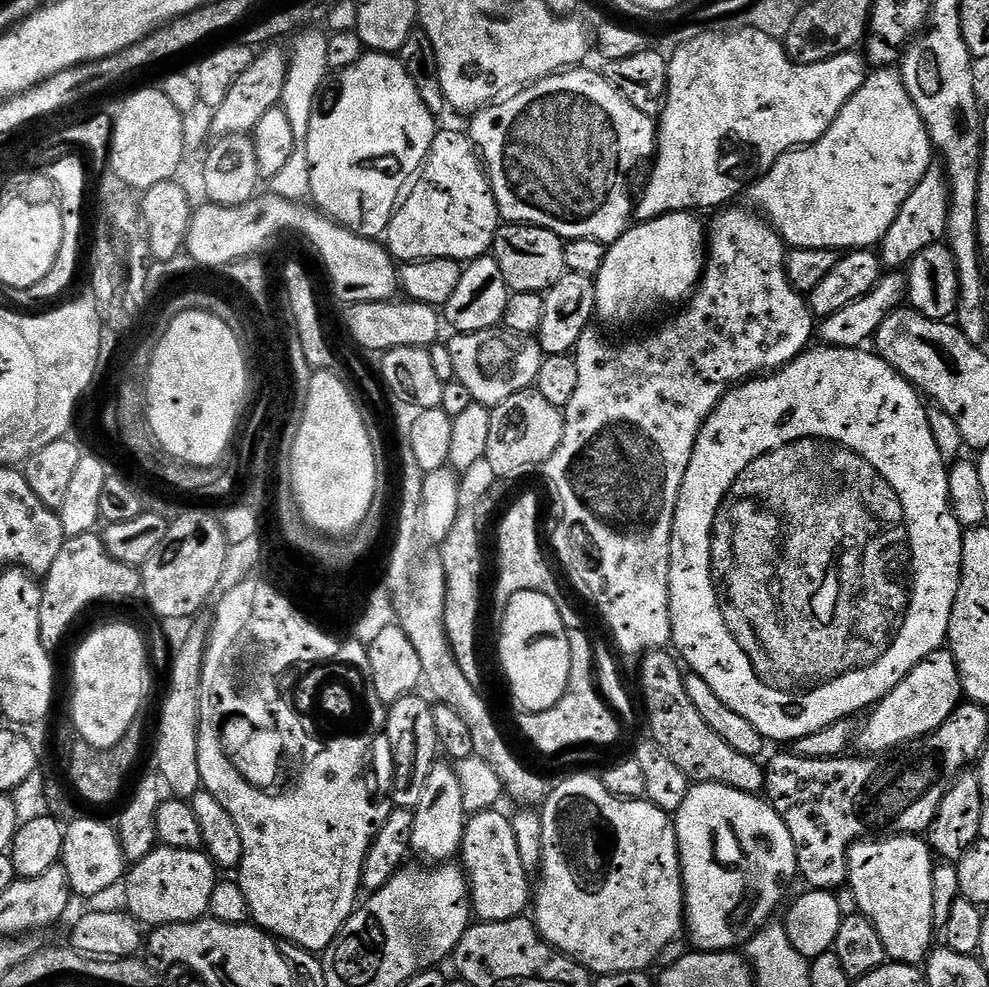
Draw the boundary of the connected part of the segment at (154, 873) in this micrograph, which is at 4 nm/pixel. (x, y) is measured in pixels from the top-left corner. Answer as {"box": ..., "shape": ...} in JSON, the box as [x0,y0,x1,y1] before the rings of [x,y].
{"box":[123,846,218,926],"shape":[[[156,846],[149,853],[148,856],[142,858],[140,861],[133,863],[131,867],[127,869],[126,879],[123,884],[126,888],[126,902],[127,913],[134,919],[139,920],[141,925],[144,926],[159,926],[162,924],[189,924],[191,920],[198,920],[209,915],[208,907],[210,906],[210,894],[214,894],[214,886],[218,879],[218,869],[207,854],[200,850],[178,850],[177,848],[165,848],[163,846]]]}

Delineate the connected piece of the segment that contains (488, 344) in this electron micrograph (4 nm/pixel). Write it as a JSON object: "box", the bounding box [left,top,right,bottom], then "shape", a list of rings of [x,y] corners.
{"box":[447,330,545,410],"shape":[[[507,330],[486,332],[462,332],[447,341],[450,362],[454,362],[455,380],[470,389],[473,401],[493,410],[519,391],[535,385],[538,366],[542,366],[545,352],[540,343],[531,336],[519,336]]]}

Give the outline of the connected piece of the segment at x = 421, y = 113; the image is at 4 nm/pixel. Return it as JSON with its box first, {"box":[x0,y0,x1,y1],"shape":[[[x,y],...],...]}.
{"box":[306,51,438,240],"shape":[[[365,51],[364,56],[358,62],[354,62],[354,66],[346,69],[344,78],[334,78],[327,85],[326,91],[319,97],[318,103],[312,111],[311,118],[306,121],[306,128],[308,128],[306,139],[308,142],[310,190],[312,191],[311,203],[319,211],[323,212],[325,216],[335,220],[337,224],[344,225],[351,232],[357,232],[368,240],[376,240],[383,237],[388,231],[388,224],[392,220],[392,215],[395,214],[398,205],[401,203],[402,193],[405,191],[406,185],[424,166],[424,159],[427,158],[430,146],[434,142],[438,131],[436,122],[438,122],[437,117],[427,108],[426,103],[422,102],[418,86],[414,84],[414,79],[407,73],[399,58],[387,52]]]}

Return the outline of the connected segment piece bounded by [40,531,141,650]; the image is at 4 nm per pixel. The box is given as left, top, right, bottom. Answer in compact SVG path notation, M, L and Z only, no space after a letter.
M95 531L82 534L80 537L67 537L58 550L58 558L54 558L54 566L50 566L48 575L43 577L42 606L40 607L40 637L42 646L50 650L64 640L64 635L68 632L68 627L87 610L91 604L96 604L99 600L124 600L127 596L132 596L141 591L141 573L135 567L124 564L114 559L107 550L103 539Z

